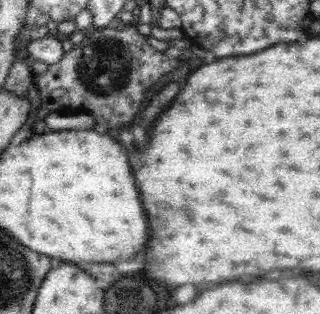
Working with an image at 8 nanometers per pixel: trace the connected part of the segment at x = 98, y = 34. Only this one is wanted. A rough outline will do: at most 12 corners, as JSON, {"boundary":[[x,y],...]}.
{"boundary":[[134,25],[86,36],[37,80],[53,113],[119,129],[179,60]]}

